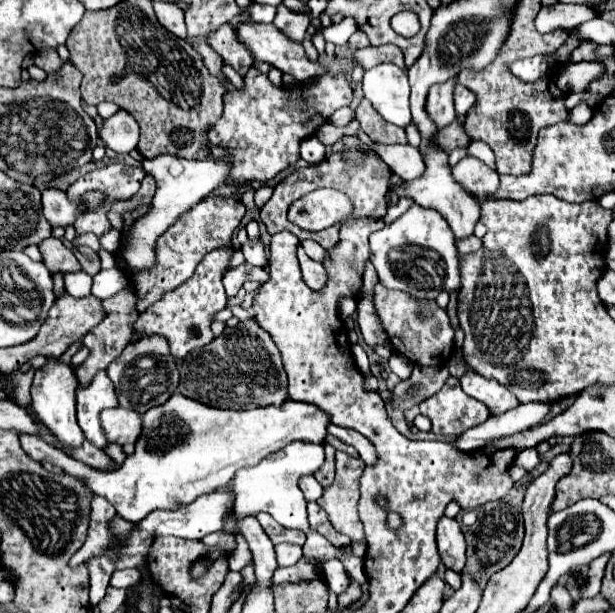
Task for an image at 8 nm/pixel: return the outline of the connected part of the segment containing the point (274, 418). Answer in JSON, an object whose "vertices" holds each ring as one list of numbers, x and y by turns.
{"vertices":[[176,392,166,404,154,406,142,414,142,436,136,442,136,452,126,456,118,470,94,470,68,456,64,450,46,444,40,436,22,434,20,444,32,460,50,462,80,478,94,494,104,496,124,520,140,522,156,508,178,508,178,504,188,504,196,496,228,488,240,468,258,464,264,456,278,452,292,440,322,444,328,434,328,424,330,416,306,402,286,400,280,406,218,410]]}

